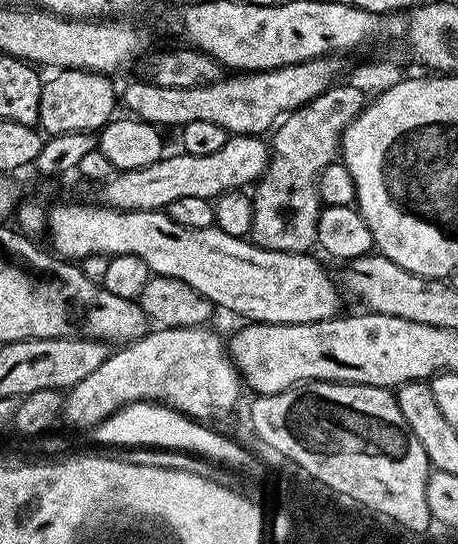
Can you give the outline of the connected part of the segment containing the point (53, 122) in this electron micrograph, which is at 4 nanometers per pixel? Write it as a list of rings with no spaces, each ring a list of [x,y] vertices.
[[[58,69],[52,76],[50,81],[48,78],[41,86],[37,120],[37,125],[49,137],[68,133],[94,134],[114,120],[118,112],[116,109],[119,109],[119,89],[113,86],[112,76],[92,73],[89,69]]]

